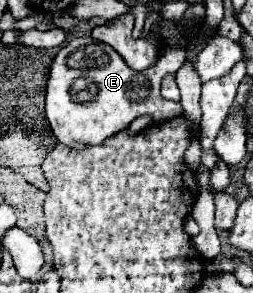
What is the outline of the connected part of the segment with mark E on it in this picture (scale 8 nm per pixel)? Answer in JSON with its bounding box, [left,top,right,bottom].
[45,36,183,148]

